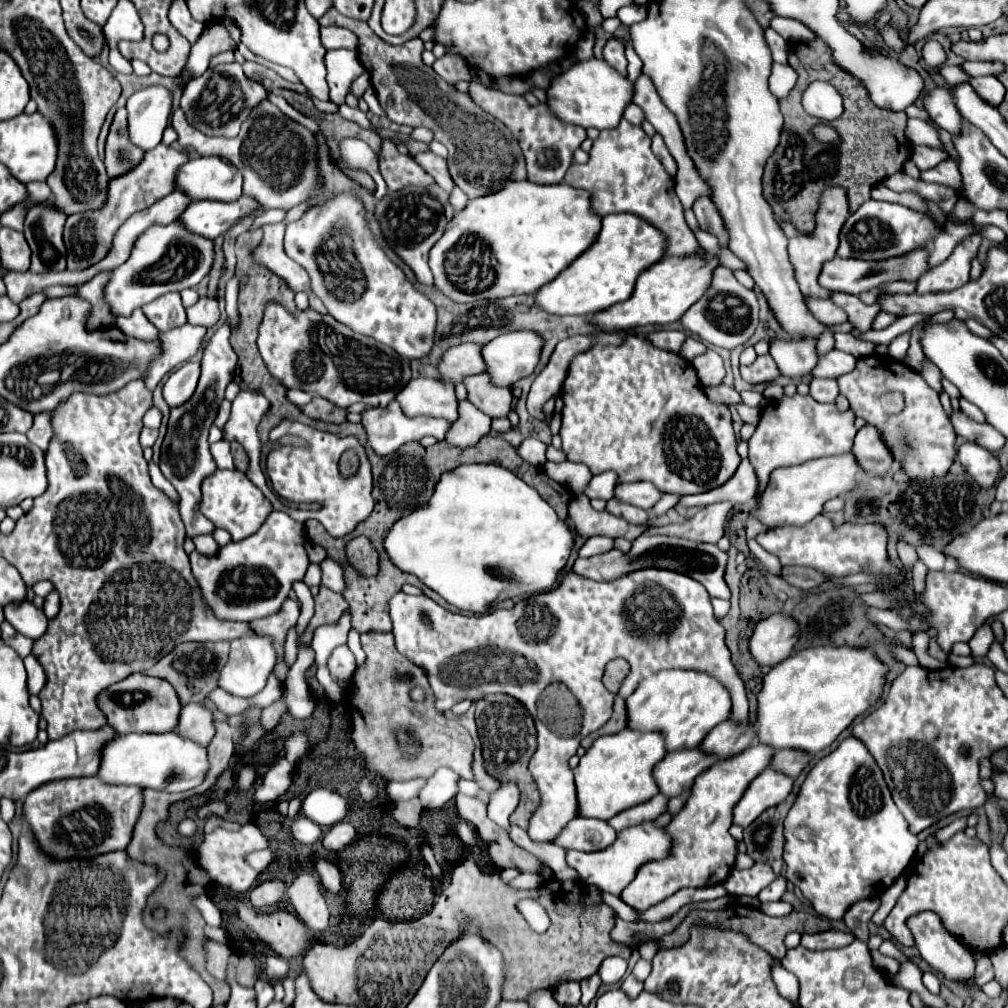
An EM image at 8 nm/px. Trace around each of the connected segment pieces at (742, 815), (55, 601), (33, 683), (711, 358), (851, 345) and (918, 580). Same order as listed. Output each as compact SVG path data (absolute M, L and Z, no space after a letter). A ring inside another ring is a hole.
M767 768L745 790L743 798L733 808L733 824L747 828L763 810L783 802L793 786L793 780Z
M56 590L49 593L45 598L43 610L45 610L45 615L49 620L56 617L60 610L60 597Z
M33 655L27 656L23 661L27 671L29 694L39 694L41 688L45 686L45 680L47 680L45 670Z
M707 350L699 356L695 356L691 360L693 368L697 370L697 376L703 384L711 384L711 386L717 386L721 384L723 376L725 376L725 368L723 368L723 360L721 356L715 352L715 350Z
M837 332L833 338L835 338L835 348L837 350L849 352L855 358L871 356L873 354L873 342L861 342L853 334L843 334L843 332Z
M917 560L917 562L911 566L911 570L905 570L905 572L911 572L911 576L913 576L913 586L915 586L915 590L917 590L917 592L921 592L921 590L923 590L923 586L925 586L927 566L925 566L921 560Z

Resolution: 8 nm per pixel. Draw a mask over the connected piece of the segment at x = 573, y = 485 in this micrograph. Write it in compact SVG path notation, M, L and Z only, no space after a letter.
M569 460L555 464L555 462L547 462L545 464L545 472L547 476L551 476L555 482L567 486L573 494L581 494L585 492L591 476L587 472L587 466L583 464L573 464Z

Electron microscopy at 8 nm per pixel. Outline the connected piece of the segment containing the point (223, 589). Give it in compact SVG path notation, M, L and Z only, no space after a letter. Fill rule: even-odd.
M273 510L263 526L245 540L221 546L215 556L191 552L193 576L201 588L205 604L219 620L251 622L281 610L293 580L303 580L309 558L303 548L305 526L285 512Z

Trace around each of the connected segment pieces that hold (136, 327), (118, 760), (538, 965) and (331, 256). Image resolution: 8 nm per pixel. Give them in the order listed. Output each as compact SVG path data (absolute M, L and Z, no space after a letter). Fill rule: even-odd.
M137 308L131 316L119 316L117 318L117 328L121 328L127 336L135 336L135 338L145 338L145 340L155 340L159 336L159 332L155 330L155 326L147 320L147 316Z
M177 732L165 734L119 734L105 742L97 778L107 784L133 784L141 788L183 792L199 786L209 770L207 752L203 746L183 740Z
M475 860L459 862L451 872L451 884L439 894L435 902L435 910L429 914L455 914L463 908L465 914L479 918L483 926L487 926L487 936L491 944L499 948L507 962L507 982L505 982L505 998L507 1000L525 1000L529 992L537 988L549 988L559 980L585 980L597 974L601 962L611 956L623 956L625 960L637 946L629 948L615 942L609 932L613 928L611 908L607 904L581 908L581 882L545 882L539 890L513 890L499 876L483 874ZM523 898L539 900L549 918L551 928L543 934L533 932L525 918L517 910L517 902Z
M341 194L327 204L309 208L297 222L287 224L285 252L309 272L313 294L325 304L335 320L359 334L371 336L377 342L391 346L399 356L407 360L423 358L429 354L435 336L435 306L427 296L415 290L415 286L405 278L401 268L395 266L377 246L373 234L367 228L365 208L357 198Z

